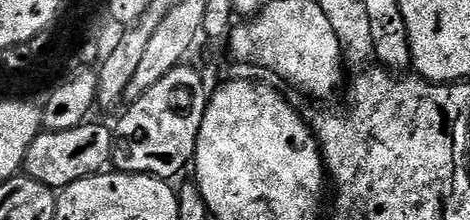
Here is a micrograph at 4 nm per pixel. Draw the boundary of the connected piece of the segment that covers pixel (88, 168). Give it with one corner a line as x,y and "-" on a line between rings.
87,122
72,130
52,132
43,130
38,133
32,146
28,146
28,154
24,165
25,175
44,182
44,186
61,190
72,182
80,182
89,176
97,176
113,161
116,151
116,132
106,124

